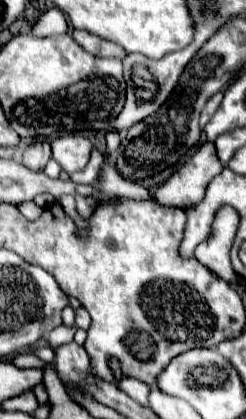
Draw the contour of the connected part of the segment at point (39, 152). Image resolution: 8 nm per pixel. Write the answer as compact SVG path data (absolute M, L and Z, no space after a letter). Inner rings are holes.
M49 142L29 143L27 149L21 155L21 163L29 167L31 171L41 171L44 169L51 157L51 147Z

